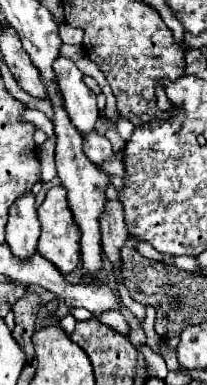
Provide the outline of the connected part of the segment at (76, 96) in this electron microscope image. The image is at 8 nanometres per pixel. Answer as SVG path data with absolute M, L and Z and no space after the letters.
M63 58L55 62L53 70L57 72L59 88L65 98L65 108L69 112L69 118L81 132L93 132L97 120L101 118L101 112L97 108L95 94L83 84L81 70L69 60Z

